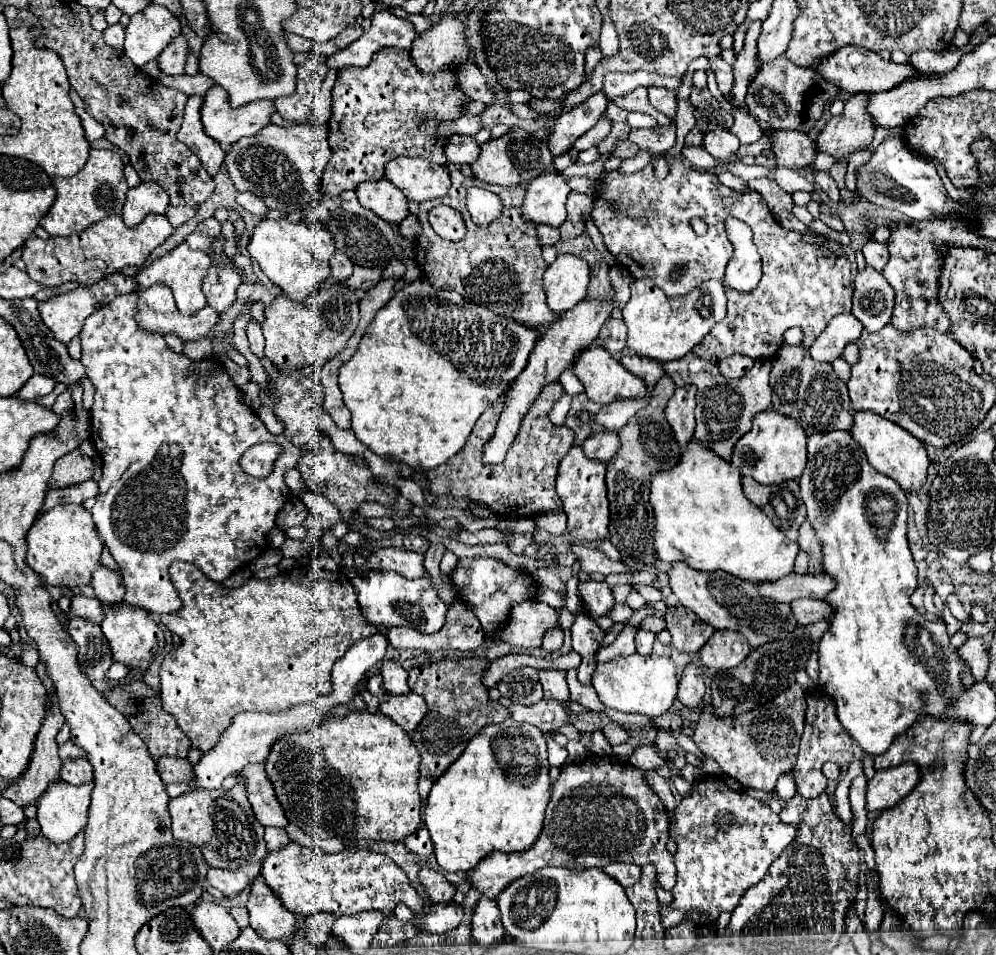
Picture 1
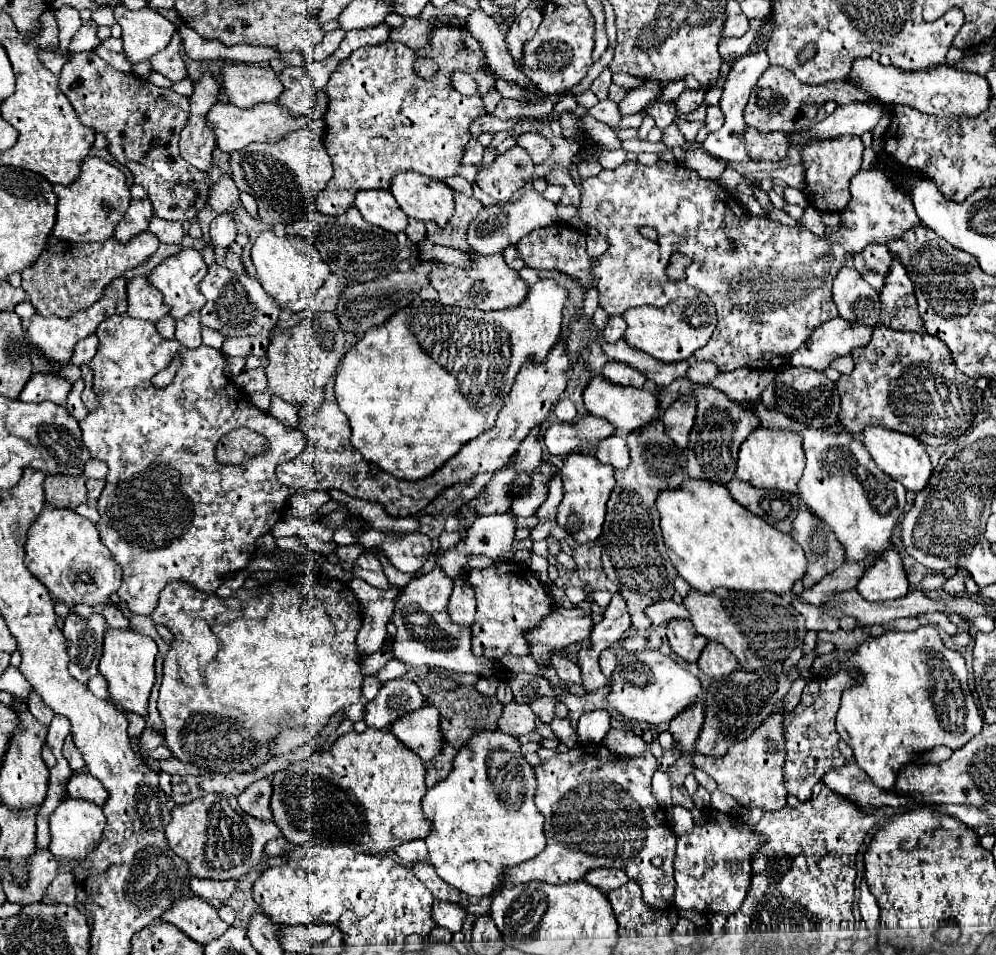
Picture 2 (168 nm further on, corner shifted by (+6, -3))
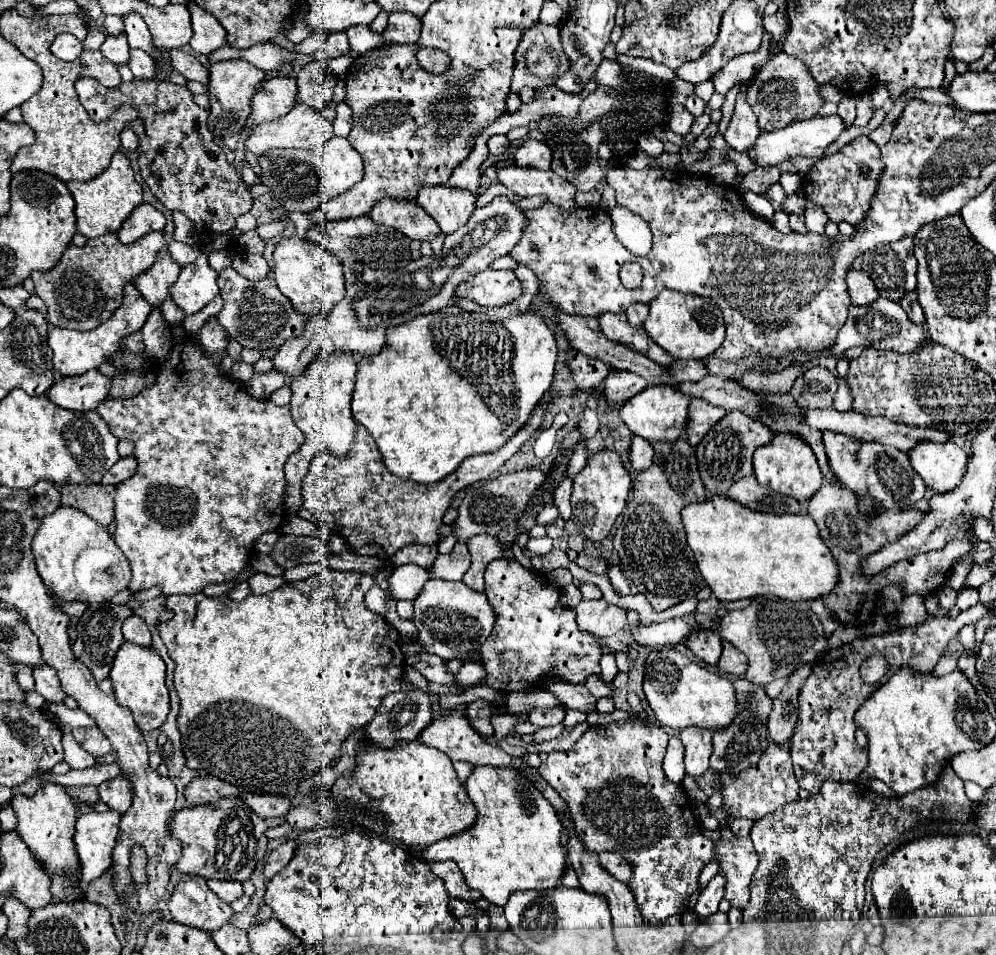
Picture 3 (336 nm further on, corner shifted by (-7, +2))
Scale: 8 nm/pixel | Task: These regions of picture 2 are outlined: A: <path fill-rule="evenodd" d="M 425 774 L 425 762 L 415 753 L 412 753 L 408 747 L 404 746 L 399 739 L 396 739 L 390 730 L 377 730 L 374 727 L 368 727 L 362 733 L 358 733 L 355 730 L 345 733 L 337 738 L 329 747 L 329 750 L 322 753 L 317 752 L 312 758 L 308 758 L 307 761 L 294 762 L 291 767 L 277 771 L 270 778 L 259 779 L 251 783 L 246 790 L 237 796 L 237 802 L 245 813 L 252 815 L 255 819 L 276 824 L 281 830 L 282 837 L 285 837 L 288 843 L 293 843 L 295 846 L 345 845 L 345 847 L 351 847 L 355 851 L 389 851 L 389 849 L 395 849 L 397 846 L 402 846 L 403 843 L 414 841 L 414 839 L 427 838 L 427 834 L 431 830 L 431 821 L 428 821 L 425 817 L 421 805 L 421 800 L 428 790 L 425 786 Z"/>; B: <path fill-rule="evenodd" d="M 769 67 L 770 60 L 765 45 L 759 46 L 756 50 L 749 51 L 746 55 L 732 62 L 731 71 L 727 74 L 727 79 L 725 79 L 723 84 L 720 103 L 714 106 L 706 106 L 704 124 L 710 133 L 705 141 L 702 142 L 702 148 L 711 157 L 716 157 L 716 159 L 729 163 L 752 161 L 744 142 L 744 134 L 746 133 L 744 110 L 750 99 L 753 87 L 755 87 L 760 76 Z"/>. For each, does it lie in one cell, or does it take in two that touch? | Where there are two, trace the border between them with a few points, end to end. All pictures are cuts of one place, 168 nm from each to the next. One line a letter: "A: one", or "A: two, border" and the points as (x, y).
A: two, border (271, 777), (269, 806), (273, 822)
B: two, border (718, 104), (724, 115), (724, 120), (717, 130), (710, 132)

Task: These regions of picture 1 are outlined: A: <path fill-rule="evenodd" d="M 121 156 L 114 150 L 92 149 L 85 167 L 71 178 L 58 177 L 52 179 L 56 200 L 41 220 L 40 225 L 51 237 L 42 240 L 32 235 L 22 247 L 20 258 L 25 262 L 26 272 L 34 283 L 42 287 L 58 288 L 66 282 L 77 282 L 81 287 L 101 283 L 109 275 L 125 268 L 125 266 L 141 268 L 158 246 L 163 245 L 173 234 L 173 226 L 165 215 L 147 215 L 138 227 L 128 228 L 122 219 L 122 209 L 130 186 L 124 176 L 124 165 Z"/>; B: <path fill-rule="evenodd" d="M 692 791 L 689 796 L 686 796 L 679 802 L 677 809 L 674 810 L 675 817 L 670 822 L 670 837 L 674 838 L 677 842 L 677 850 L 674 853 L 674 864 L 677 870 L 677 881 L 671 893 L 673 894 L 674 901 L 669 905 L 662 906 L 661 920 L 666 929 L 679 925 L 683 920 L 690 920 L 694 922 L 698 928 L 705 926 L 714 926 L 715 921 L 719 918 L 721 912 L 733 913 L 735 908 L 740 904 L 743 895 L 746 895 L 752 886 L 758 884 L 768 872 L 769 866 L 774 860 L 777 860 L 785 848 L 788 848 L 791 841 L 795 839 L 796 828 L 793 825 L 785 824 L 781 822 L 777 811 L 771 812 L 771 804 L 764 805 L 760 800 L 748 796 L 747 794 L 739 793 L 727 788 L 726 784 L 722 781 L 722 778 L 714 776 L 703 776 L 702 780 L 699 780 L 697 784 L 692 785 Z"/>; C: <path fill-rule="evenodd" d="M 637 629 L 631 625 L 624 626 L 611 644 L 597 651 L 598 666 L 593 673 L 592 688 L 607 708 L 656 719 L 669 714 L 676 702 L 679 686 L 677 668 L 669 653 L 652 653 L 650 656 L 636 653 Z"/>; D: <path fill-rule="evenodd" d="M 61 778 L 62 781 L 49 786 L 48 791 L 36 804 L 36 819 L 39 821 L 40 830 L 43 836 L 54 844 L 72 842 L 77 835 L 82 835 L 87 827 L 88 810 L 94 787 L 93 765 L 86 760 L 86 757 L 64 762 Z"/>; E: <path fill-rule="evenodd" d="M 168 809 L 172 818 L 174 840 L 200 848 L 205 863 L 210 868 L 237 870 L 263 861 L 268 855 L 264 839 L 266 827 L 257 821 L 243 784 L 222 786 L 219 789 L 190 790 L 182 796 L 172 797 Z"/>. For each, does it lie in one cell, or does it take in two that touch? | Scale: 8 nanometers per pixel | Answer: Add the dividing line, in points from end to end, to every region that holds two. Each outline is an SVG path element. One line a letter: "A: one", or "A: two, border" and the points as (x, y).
A: two, border (121, 216), (108, 215), (70, 235), (55, 235), (51, 237)
B: one
C: two, border (636, 653), (617, 657), (598, 663)
D: two, border (62, 781), (73, 784), (93, 783)
E: one

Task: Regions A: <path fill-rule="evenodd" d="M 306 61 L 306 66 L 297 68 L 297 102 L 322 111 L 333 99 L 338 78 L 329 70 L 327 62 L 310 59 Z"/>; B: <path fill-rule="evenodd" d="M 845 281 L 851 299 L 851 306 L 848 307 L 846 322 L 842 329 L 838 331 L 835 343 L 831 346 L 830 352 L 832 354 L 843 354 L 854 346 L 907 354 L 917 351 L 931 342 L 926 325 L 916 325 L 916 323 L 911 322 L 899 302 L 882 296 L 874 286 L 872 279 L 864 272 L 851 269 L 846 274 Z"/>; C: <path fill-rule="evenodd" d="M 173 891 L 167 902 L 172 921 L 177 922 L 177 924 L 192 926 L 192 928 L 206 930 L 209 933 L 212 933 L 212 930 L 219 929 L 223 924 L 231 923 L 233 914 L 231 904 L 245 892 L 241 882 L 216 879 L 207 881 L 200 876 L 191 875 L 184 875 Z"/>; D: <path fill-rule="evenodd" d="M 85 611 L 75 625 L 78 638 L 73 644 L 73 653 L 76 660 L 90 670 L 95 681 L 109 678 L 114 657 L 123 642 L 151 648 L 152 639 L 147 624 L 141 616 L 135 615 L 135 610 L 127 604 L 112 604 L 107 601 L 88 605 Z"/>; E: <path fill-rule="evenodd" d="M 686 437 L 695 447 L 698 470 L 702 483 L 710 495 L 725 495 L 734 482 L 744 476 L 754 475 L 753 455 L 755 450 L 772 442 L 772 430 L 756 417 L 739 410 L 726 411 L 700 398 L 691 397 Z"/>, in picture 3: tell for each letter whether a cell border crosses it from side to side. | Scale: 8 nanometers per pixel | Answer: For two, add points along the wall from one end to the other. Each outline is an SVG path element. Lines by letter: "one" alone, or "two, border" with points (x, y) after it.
A: one
B: two, border (881, 295), (866, 305), (851, 305)
C: two, border (207, 881), (207, 886), (221, 900), (230, 904)
D: two, border (134, 615), (132, 614), (121, 626), (123, 641)
E: two, border (727, 411), (699, 440), (695, 447)

